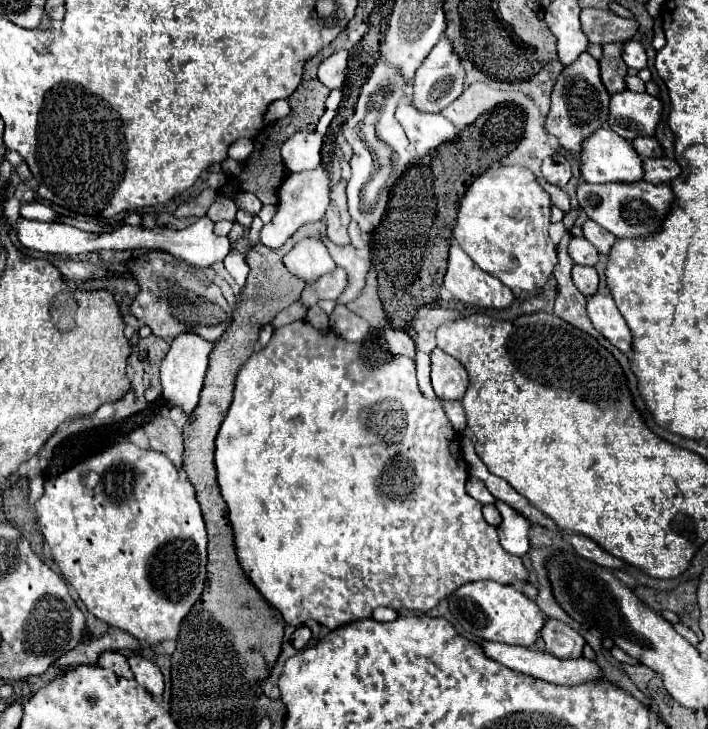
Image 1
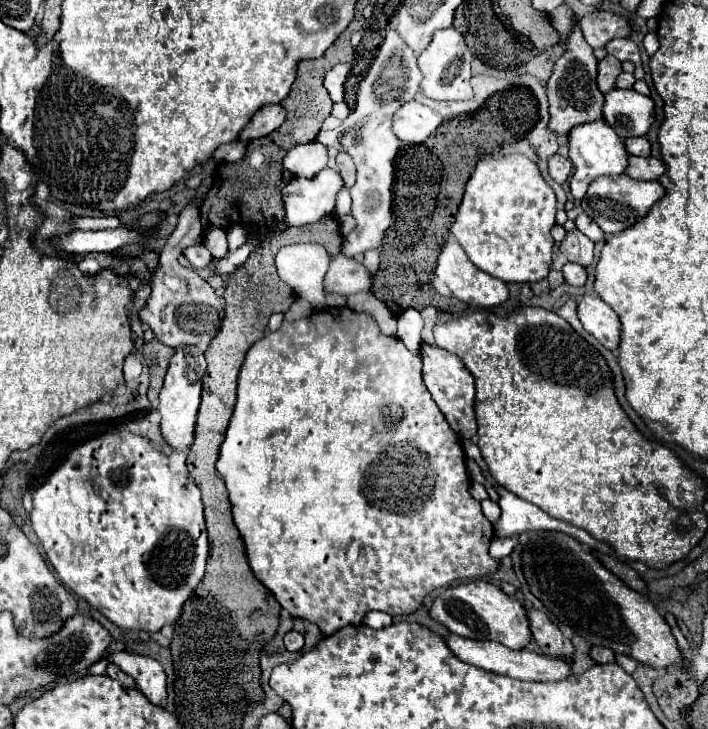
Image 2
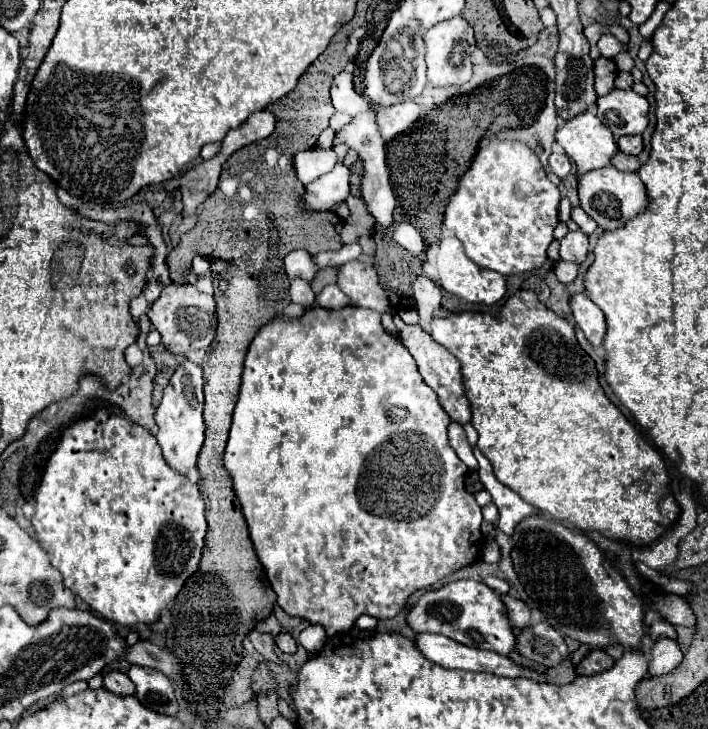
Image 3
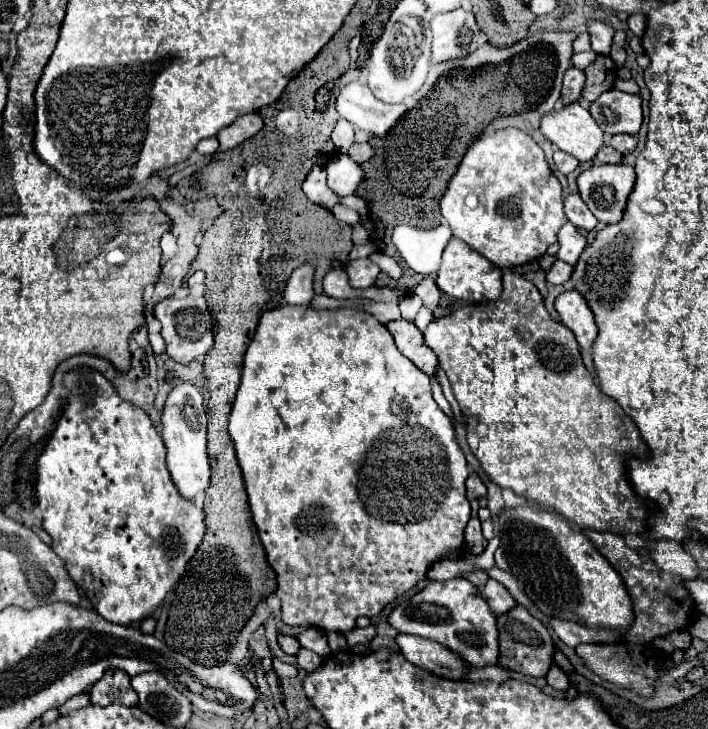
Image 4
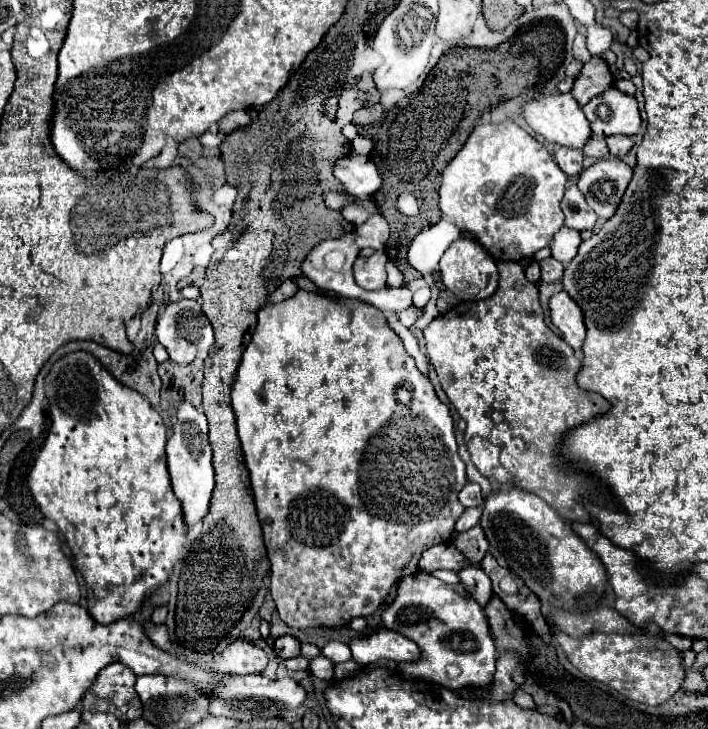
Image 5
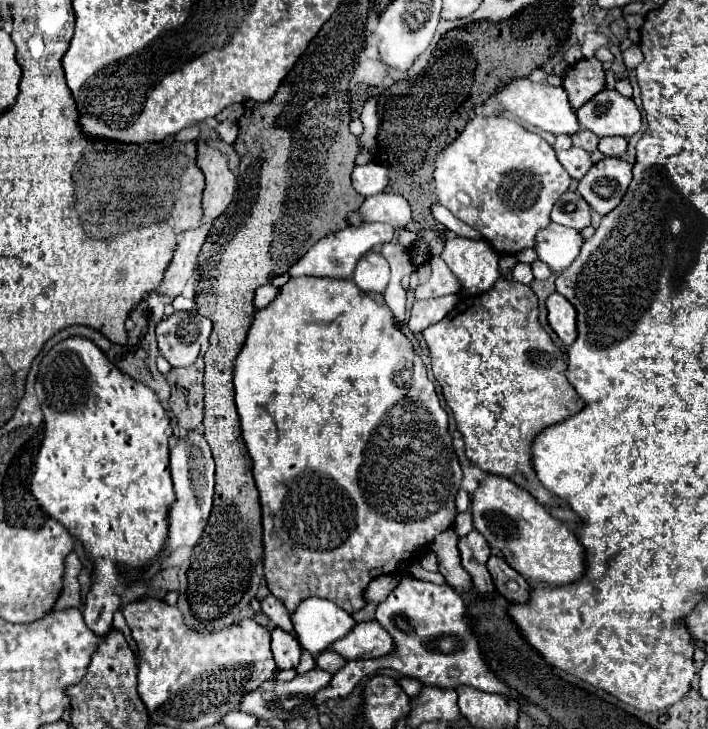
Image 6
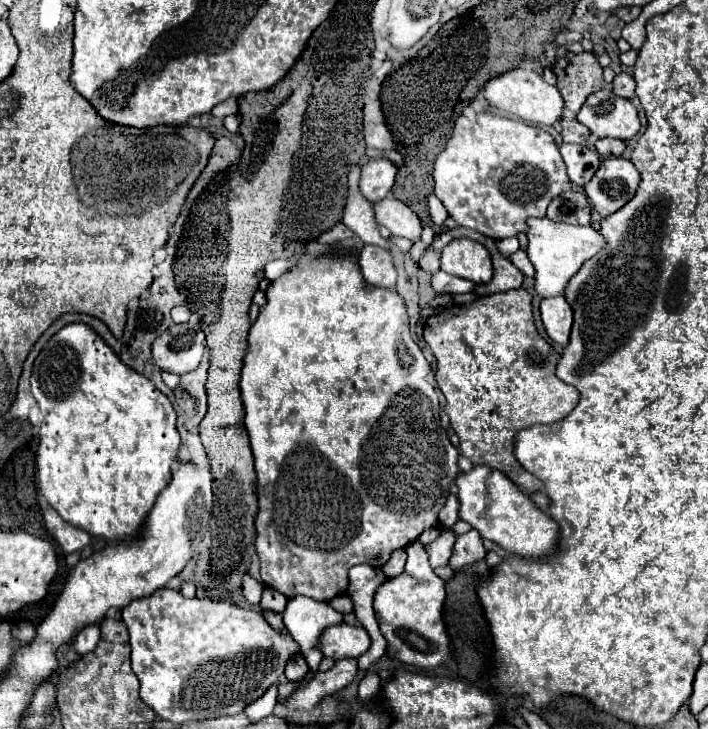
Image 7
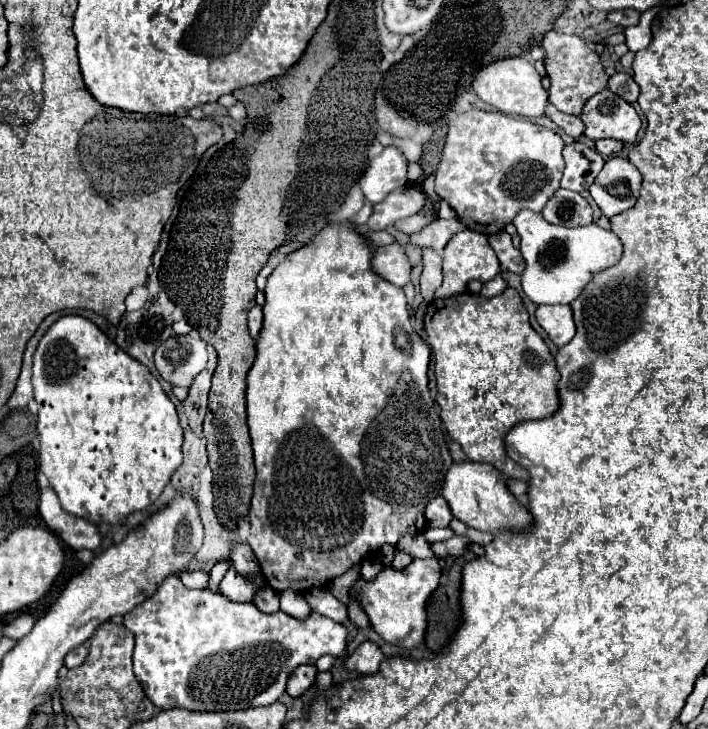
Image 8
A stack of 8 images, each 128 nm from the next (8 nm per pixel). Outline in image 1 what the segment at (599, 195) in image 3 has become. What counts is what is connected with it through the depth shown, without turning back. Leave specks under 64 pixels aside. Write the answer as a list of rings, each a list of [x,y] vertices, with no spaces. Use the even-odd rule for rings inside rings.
[[[644,180],[638,182],[610,182],[610,184],[580,184],[578,202],[580,208],[596,224],[612,232],[616,238],[640,238],[656,232],[662,224],[662,218],[668,214],[672,204],[672,188],[668,184],[650,184]]]

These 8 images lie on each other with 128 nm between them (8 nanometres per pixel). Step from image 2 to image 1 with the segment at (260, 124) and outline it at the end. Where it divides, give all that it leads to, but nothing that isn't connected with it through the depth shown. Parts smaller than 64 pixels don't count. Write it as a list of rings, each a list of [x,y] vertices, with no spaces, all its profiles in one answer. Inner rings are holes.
[[[276,100],[268,106],[268,110],[264,114],[264,124],[272,124],[272,122],[284,118],[284,116],[288,116],[288,112],[290,112],[288,100]]]

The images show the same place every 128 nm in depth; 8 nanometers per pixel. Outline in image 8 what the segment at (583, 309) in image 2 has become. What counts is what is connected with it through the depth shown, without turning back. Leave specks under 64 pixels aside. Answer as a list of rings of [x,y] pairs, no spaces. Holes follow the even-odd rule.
[[[538,306],[536,320],[558,348],[574,338],[574,320],[570,306]]]

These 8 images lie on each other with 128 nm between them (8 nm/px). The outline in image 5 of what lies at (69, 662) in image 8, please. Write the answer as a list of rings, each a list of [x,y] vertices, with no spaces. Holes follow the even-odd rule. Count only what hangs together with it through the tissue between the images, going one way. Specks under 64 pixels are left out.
[[[76,350],[70,352],[62,358],[58,358],[46,380],[44,380],[44,394],[48,398],[48,410],[50,410],[50,430],[48,436],[44,440],[44,446],[40,448],[40,454],[28,474],[28,488],[38,504],[38,508],[42,510],[42,514],[50,520],[56,522],[58,530],[62,532],[62,536],[66,538],[72,554],[74,554],[74,562],[78,566],[78,570],[82,572],[84,580],[86,580],[86,588],[88,588],[88,612],[90,616],[98,622],[98,624],[112,624],[124,616],[132,616],[138,608],[140,602],[144,600],[146,594],[150,594],[152,590],[156,590],[158,586],[166,584],[168,574],[172,570],[172,566],[188,552],[188,532],[184,528],[182,516],[180,516],[180,502],[176,500],[172,486],[170,486],[170,476],[168,476],[168,466],[166,466],[166,454],[164,454],[164,446],[166,446],[166,426],[162,422],[162,416],[154,410],[154,406],[146,400],[144,394],[136,392],[134,388],[128,388],[124,384],[120,384],[118,380],[114,380],[114,376],[88,352],[84,350]]]

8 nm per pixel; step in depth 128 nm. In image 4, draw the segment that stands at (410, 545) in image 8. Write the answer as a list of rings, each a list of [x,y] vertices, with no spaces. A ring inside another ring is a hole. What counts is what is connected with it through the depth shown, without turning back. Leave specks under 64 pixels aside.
[[[488,580],[484,586],[480,586],[478,588],[480,590],[480,594],[484,596],[484,600],[488,602],[488,606],[490,606],[490,610],[498,616],[498,614],[504,614],[504,612],[508,612],[510,608],[514,608],[516,606],[516,600],[510,596],[510,592],[500,584],[500,582],[496,582],[496,580]]]

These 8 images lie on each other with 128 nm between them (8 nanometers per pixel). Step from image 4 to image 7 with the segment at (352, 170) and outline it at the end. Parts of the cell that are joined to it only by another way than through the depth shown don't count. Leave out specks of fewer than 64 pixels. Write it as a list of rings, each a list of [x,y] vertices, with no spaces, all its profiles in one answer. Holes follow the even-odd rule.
[[[370,158],[362,166],[362,176],[360,176],[360,192],[370,200],[370,202],[380,202],[384,200],[394,182],[396,182],[398,166],[388,160],[388,158]]]

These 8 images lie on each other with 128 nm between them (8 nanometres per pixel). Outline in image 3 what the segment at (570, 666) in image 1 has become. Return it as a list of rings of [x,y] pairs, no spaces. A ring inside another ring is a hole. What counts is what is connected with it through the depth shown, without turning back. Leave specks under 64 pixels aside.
[[[418,634],[414,638],[414,644],[416,644],[416,650],[430,662],[442,666],[442,668],[448,668],[448,670],[472,670],[472,672],[490,672],[490,674],[496,674],[496,676],[508,676],[508,678],[532,678],[536,682],[544,682],[544,674],[538,674],[538,672],[532,672],[528,668],[520,668],[516,666],[510,658],[506,656],[496,656],[494,652],[480,652],[480,650],[474,650],[474,648],[468,648],[464,644],[456,644],[454,640],[448,640],[446,636],[440,636],[440,634]]]

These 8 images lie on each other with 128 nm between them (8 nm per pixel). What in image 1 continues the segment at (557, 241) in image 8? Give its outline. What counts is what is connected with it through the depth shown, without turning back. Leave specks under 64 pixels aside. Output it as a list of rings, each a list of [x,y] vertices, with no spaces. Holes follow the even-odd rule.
[[[572,236],[572,238],[570,238],[568,254],[570,254],[570,258],[572,258],[576,264],[582,264],[582,266],[594,266],[594,264],[598,262],[598,252],[596,252],[596,248],[594,248],[588,240],[578,238],[578,236]]]

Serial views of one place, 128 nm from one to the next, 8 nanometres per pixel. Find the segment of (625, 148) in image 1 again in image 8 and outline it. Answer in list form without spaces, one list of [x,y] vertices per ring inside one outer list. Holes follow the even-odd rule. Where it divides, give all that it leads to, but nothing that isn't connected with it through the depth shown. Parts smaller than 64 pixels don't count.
[[[500,58],[472,72],[472,90],[490,106],[504,114],[518,116],[542,116],[548,104],[548,92],[540,84],[540,76],[532,62],[526,58]]]

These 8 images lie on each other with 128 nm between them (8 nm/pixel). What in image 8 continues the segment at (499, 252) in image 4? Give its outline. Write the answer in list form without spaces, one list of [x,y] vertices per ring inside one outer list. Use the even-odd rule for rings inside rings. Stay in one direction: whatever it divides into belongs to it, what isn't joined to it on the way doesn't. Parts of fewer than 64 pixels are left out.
[[[468,110],[448,122],[446,144],[436,170],[436,194],[456,210],[466,228],[488,236],[496,234],[512,222],[518,210],[528,208],[532,212],[540,212],[548,198],[560,188],[560,178],[564,172],[562,150],[564,140],[550,128],[502,112]]]

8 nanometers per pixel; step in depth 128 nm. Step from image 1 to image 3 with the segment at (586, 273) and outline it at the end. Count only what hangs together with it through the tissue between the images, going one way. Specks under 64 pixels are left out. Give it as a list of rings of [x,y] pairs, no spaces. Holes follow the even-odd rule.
[[[560,260],[560,262],[556,262],[556,266],[554,266],[554,274],[556,274],[558,282],[570,284],[570,282],[578,276],[578,266],[576,266],[574,262],[564,262],[564,260]]]

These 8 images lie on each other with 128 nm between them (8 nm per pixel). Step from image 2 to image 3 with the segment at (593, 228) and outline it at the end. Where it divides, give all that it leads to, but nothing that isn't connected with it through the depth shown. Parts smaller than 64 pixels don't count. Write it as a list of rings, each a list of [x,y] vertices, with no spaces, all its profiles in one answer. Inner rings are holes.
[[[572,206],[572,220],[580,226],[584,234],[592,234],[598,228],[598,224],[582,210],[582,206]]]

